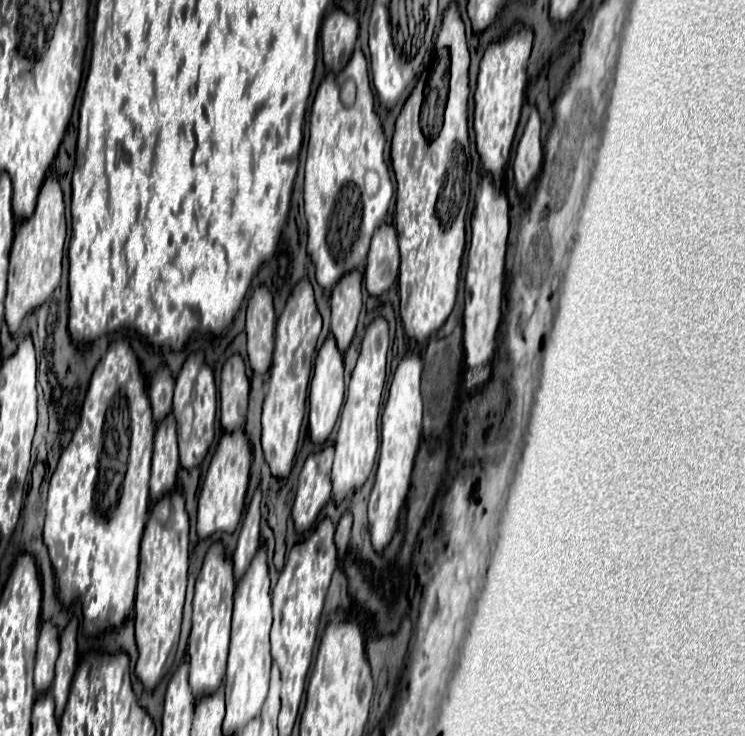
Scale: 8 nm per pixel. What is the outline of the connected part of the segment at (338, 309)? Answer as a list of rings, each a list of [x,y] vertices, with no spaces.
[[[350,271],[338,281],[330,297],[330,307],[332,307],[332,335],[338,343],[340,353],[346,353],[346,349],[354,339],[358,315],[362,309],[362,273],[360,271]]]

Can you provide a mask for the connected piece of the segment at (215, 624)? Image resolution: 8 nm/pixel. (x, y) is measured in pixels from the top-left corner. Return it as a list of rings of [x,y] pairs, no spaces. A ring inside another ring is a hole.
[[[214,543],[204,559],[200,575],[196,579],[194,593],[194,615],[192,633],[188,643],[188,663],[190,663],[190,687],[198,699],[216,693],[226,673],[226,657],[230,643],[230,617],[232,617],[232,595],[234,595],[234,575],[232,563],[224,557],[222,543]]]

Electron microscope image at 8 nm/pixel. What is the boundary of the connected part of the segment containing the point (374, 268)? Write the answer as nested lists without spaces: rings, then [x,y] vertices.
[[[384,223],[372,237],[368,265],[366,265],[366,289],[372,297],[386,293],[398,279],[400,253],[398,253],[398,235],[394,225]]]

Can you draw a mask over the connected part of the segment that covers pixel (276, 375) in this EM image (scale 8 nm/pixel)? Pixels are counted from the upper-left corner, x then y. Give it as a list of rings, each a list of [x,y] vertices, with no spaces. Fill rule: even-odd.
[[[300,281],[292,291],[292,295],[288,297],[288,303],[276,323],[274,363],[270,369],[268,393],[262,411],[262,449],[266,455],[266,463],[276,479],[286,479],[294,467],[320,329],[322,329],[322,317],[314,303],[312,285],[308,281]]]

